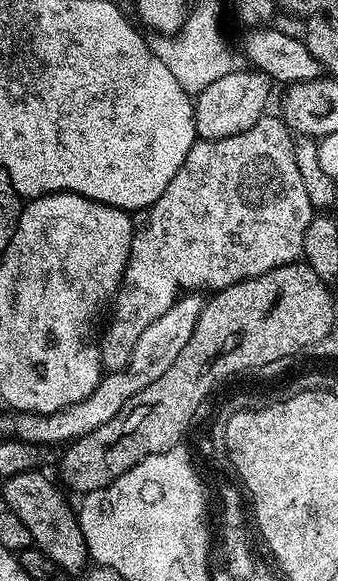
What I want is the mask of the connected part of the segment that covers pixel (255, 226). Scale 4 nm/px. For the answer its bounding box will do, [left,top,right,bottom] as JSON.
[100,118,316,372]

